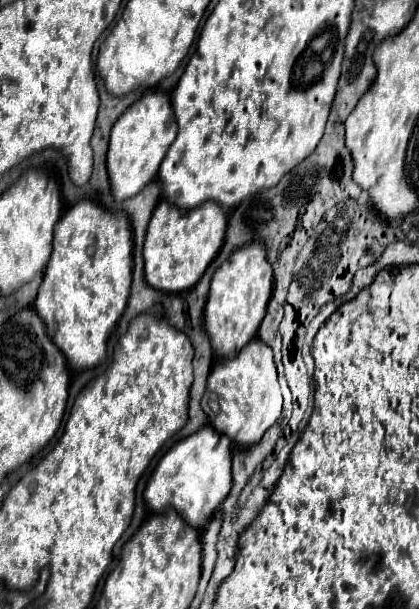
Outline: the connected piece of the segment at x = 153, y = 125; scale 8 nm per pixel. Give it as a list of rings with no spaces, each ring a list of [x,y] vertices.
[[[146,91],[140,101],[120,115],[112,129],[108,147],[108,181],[116,201],[134,197],[156,177],[158,163],[162,161],[162,155],[166,155],[166,147],[174,141],[176,131],[178,127],[174,123],[170,97],[162,91]]]

